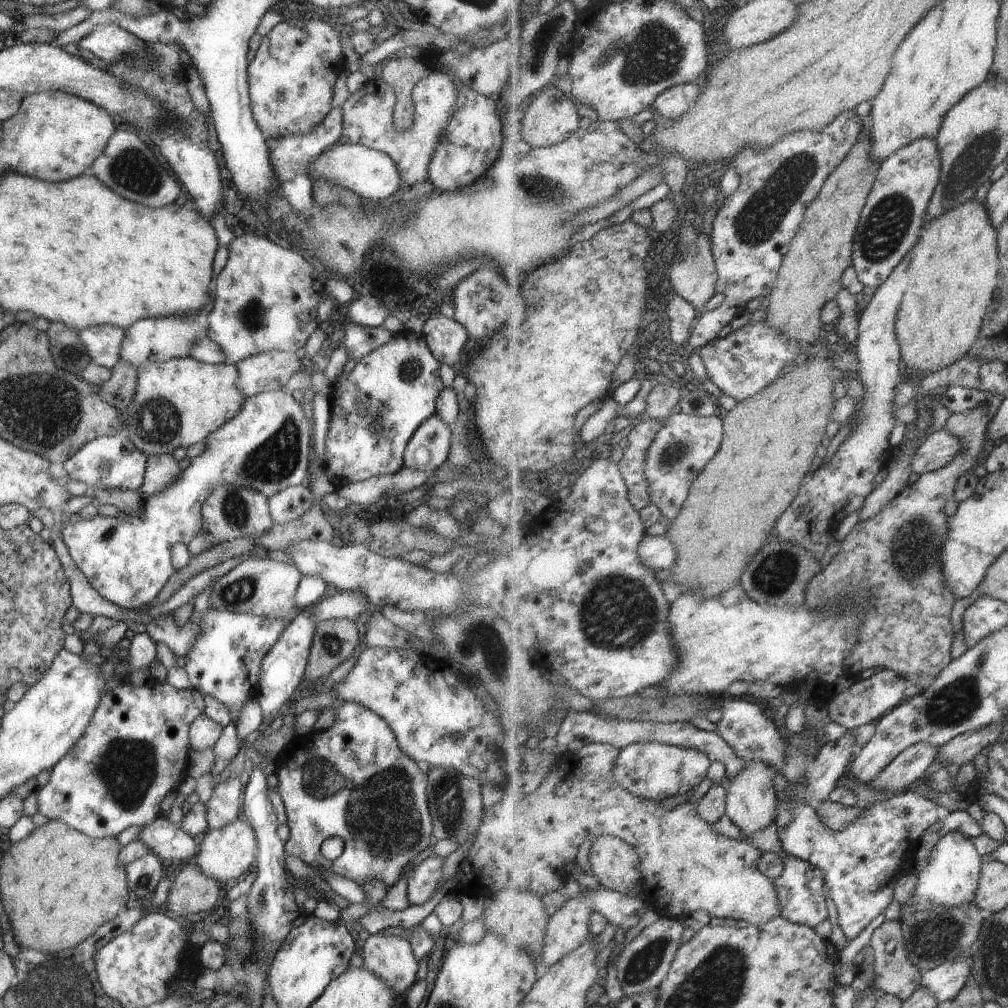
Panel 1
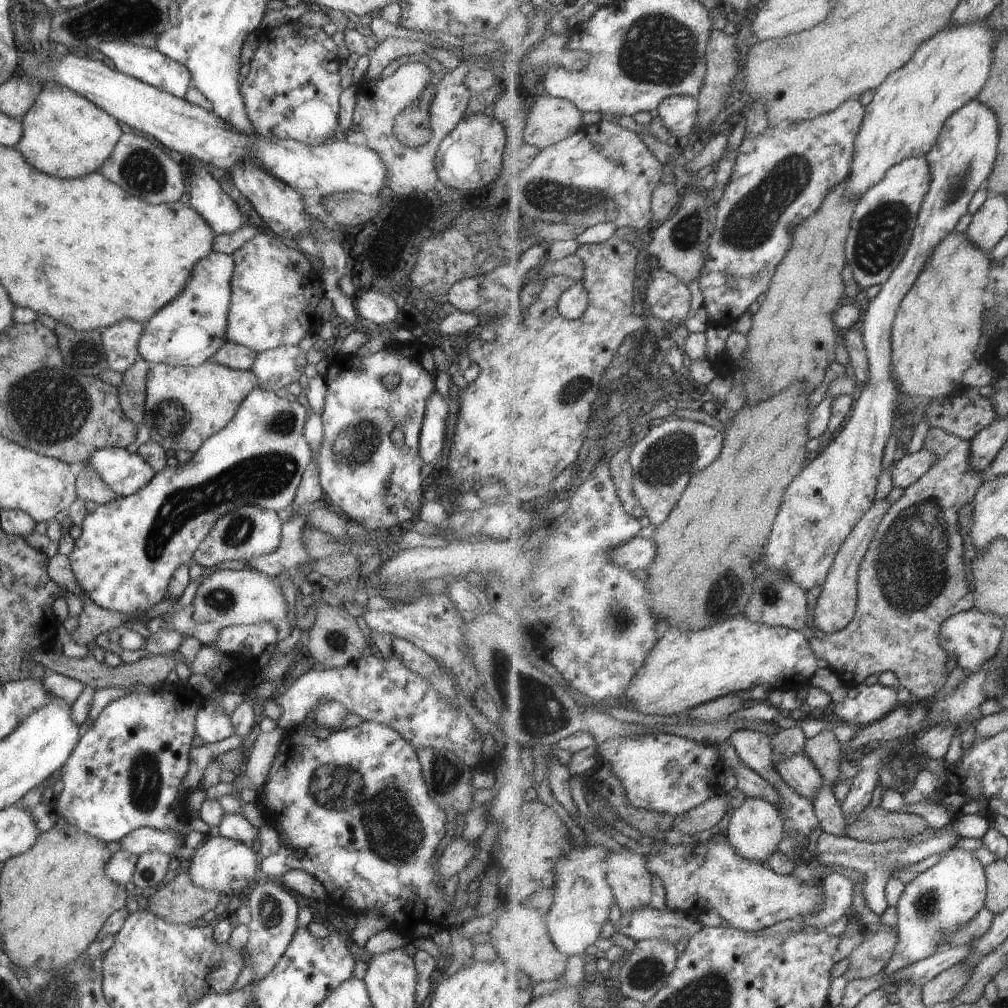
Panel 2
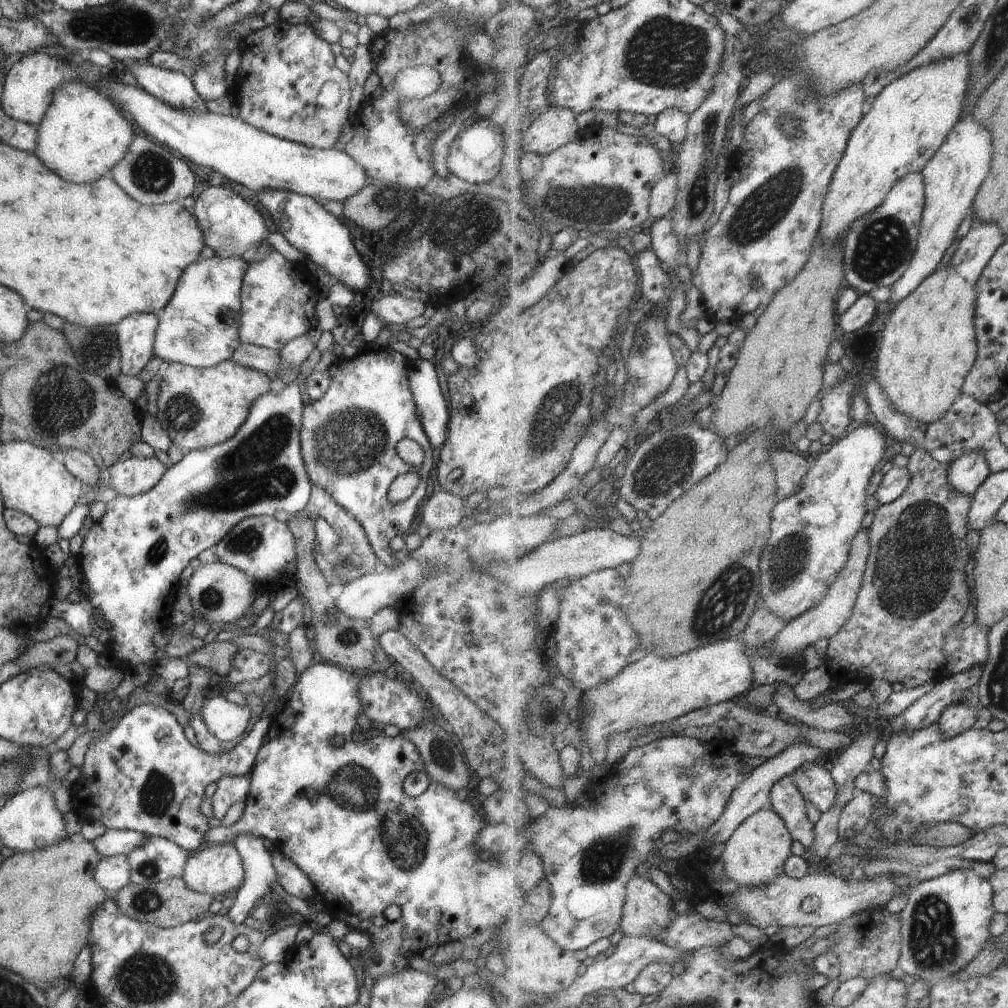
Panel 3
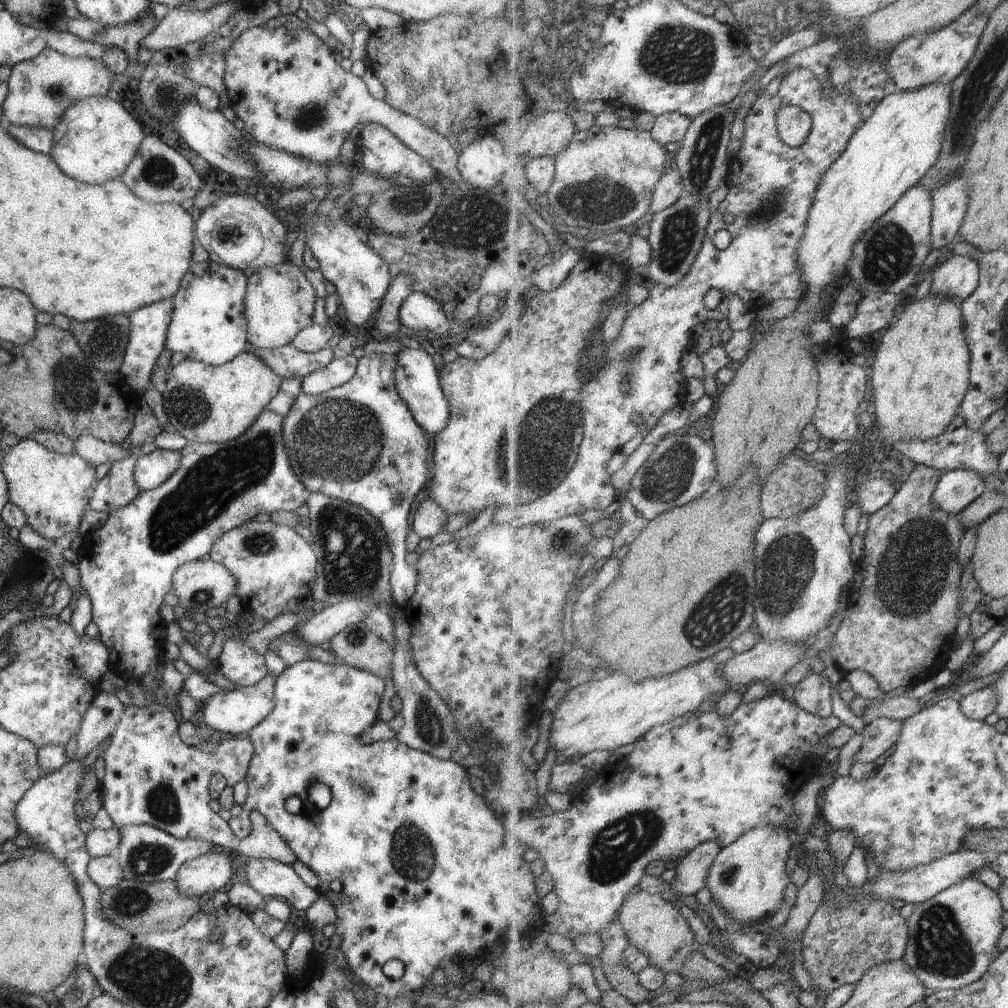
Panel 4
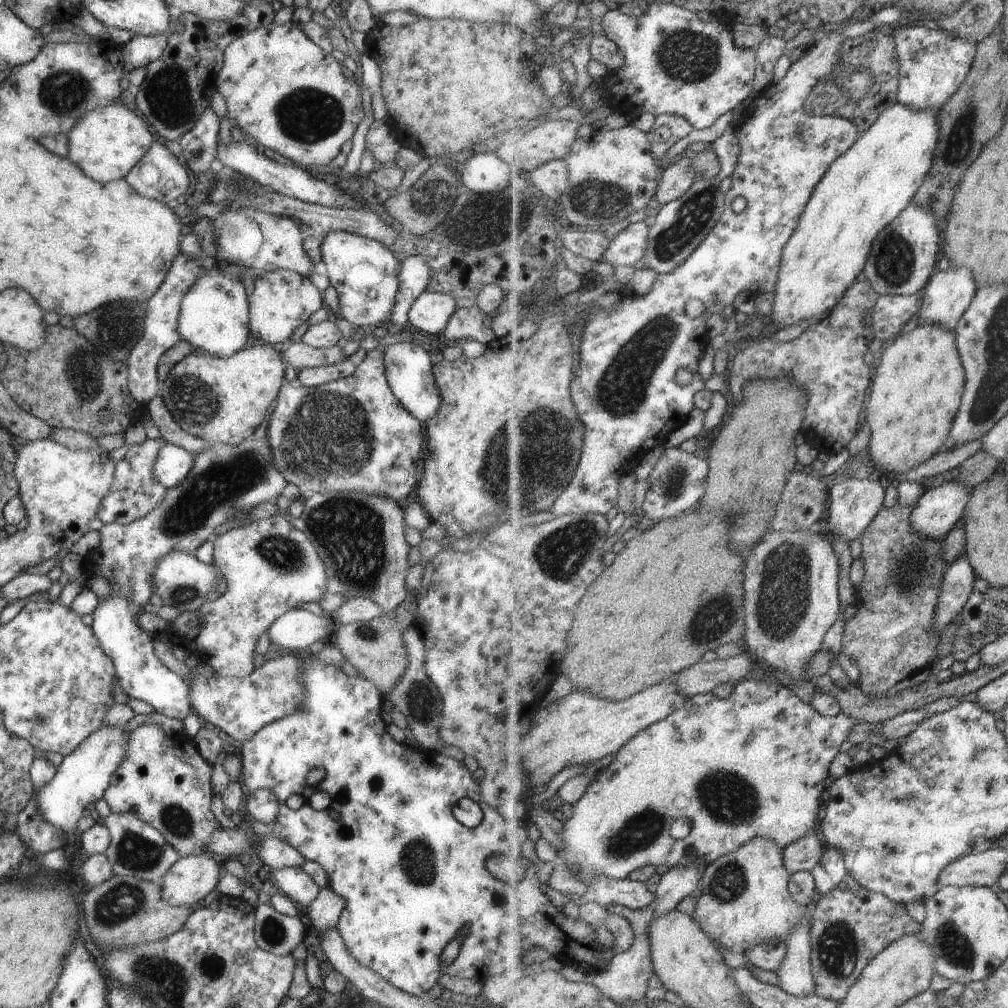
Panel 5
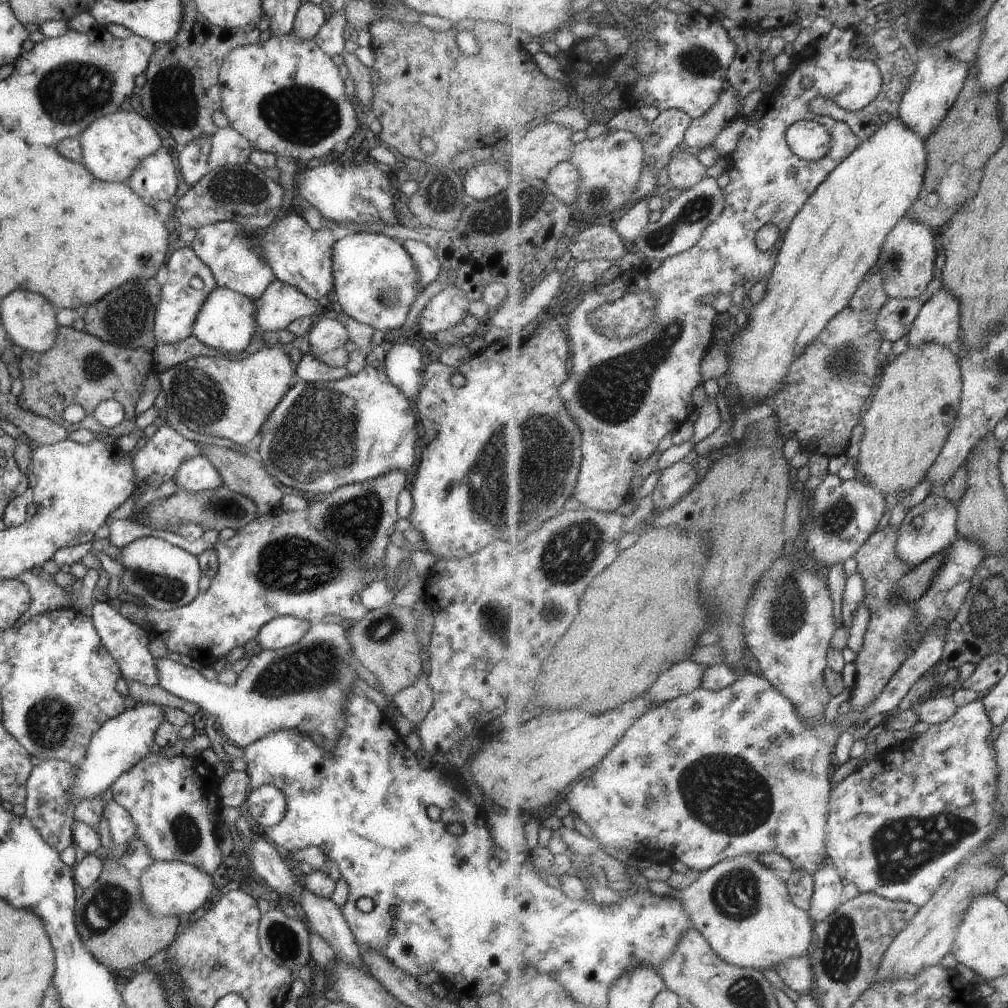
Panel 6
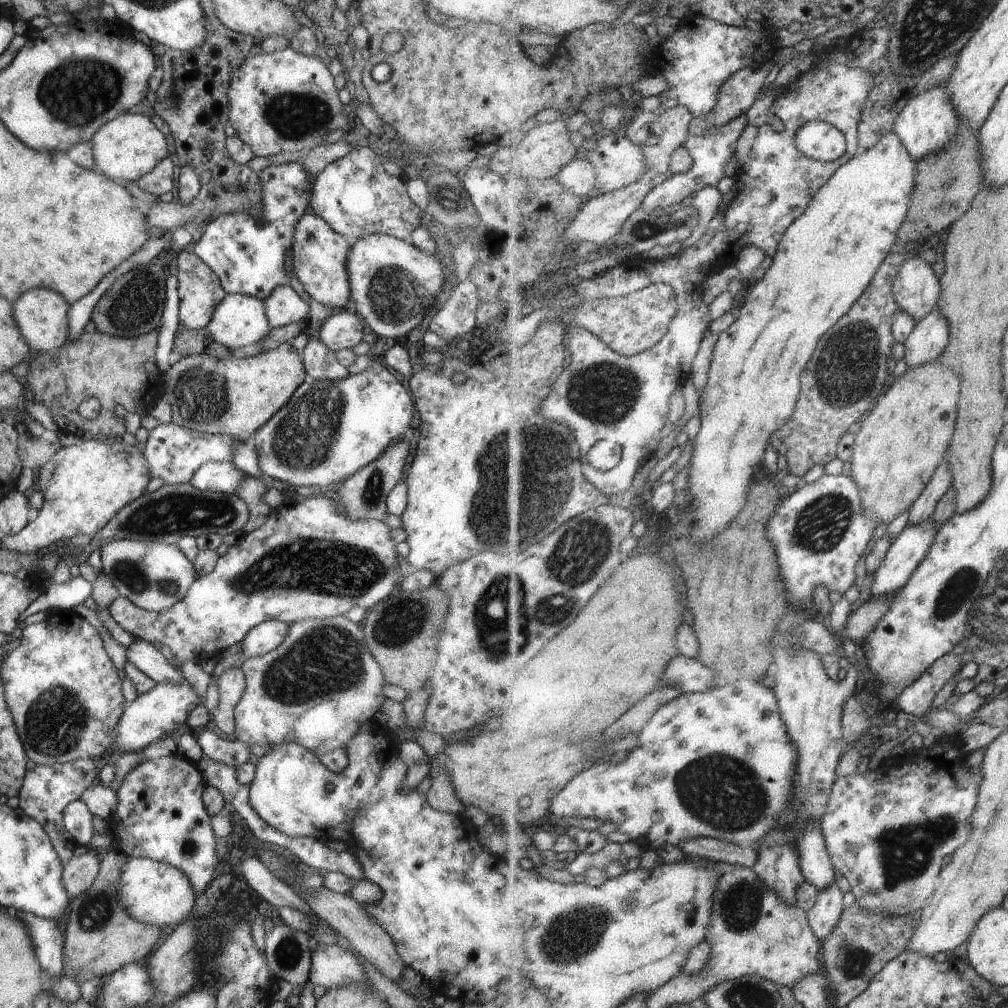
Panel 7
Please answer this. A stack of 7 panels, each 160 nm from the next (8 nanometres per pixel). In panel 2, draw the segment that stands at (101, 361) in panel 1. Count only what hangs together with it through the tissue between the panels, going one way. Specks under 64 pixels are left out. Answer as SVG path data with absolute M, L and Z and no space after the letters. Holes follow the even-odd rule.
M125 319L100 329L99 342L103 346L108 370L123 373L139 359L135 346L141 332L143 324Z

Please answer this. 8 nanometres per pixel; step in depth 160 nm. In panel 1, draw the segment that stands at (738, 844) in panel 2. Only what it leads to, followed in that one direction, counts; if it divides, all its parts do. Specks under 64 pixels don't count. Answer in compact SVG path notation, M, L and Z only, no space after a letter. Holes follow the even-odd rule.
M763 760L747 762L747 768L739 772L739 776L727 779L726 812L725 816L736 825L745 836L753 836L759 830L776 823L778 817L778 796L775 789L775 776L779 774L777 768Z

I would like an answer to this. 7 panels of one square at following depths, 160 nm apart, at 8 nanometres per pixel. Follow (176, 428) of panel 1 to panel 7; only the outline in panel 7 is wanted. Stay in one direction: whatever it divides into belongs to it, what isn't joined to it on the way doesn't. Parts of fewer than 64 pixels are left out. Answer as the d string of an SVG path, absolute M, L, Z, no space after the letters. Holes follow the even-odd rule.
M288 342L250 357L235 355L217 360L207 355L187 355L171 362L170 368L163 372L165 392L162 399L171 407L172 422L183 428L207 435L229 435L235 441L250 442L255 429L265 424L271 415L289 400L295 388L303 382L303 378L305 378L304 366Z

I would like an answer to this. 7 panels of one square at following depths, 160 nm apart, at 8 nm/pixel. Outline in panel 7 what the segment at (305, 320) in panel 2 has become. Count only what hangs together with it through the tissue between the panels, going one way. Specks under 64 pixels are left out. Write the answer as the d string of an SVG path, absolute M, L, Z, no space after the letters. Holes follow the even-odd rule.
M277 285L262 301L270 328L306 320L309 303L303 302L289 285Z

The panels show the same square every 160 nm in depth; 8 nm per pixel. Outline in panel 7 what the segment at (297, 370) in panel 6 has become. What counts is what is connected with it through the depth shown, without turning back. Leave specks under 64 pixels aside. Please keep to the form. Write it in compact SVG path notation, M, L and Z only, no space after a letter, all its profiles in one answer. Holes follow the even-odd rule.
M310 338L303 348L302 365L304 374L313 380L339 380L349 373L334 357L334 351L329 350L319 339Z

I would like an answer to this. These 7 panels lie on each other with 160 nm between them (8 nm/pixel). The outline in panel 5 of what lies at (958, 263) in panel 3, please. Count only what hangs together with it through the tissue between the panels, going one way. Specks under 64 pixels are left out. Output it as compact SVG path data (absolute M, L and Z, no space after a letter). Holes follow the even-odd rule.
M950 268L935 273L924 290L919 324L942 325L955 331L977 291L974 274L969 269Z

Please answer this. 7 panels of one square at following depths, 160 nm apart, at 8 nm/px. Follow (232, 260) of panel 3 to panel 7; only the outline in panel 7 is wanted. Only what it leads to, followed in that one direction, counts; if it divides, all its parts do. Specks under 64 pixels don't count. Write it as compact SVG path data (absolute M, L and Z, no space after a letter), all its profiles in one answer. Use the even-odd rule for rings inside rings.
M226 294L213 309L206 324L208 335L228 349L241 348L263 339L271 329L261 299Z

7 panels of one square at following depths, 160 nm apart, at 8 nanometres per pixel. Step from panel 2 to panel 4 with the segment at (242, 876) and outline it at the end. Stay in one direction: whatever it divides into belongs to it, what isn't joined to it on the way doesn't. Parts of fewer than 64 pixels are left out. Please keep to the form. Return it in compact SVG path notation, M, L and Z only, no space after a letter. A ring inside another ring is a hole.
M213 849L202 856L183 862L174 878L177 892L181 892L183 896L199 896L205 893L215 893L219 888L229 883L231 878L231 860L227 853L217 853Z

